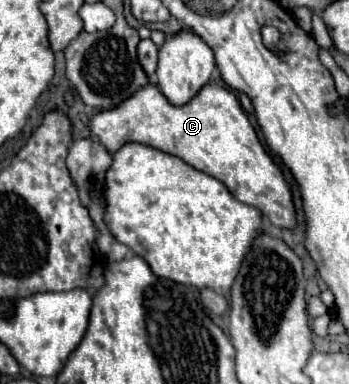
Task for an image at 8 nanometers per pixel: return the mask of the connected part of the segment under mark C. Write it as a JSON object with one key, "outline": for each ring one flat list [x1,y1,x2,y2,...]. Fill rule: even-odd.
{"outline":[[150,81,116,107,94,111,86,129,90,131,90,139,104,145,110,155,132,141,176,155,188,165,222,181,240,203,260,209,272,225,288,229,296,225,292,193,282,171,264,151,234,93,222,85,208,83,188,103,172,105,158,85]]}

